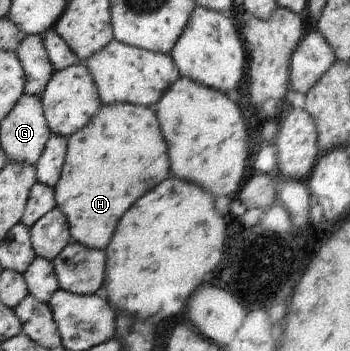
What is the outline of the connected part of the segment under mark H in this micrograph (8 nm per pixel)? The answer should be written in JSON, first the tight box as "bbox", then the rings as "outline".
{"bbox":[56,103,171,251],"outline":[[[133,103],[101,105],[97,114],[81,132],[68,137],[67,162],[56,189],[58,207],[67,215],[72,242],[105,251],[112,242],[123,214],[149,190],[169,178],[171,162],[169,148],[161,132],[161,124],[154,108]]]}

